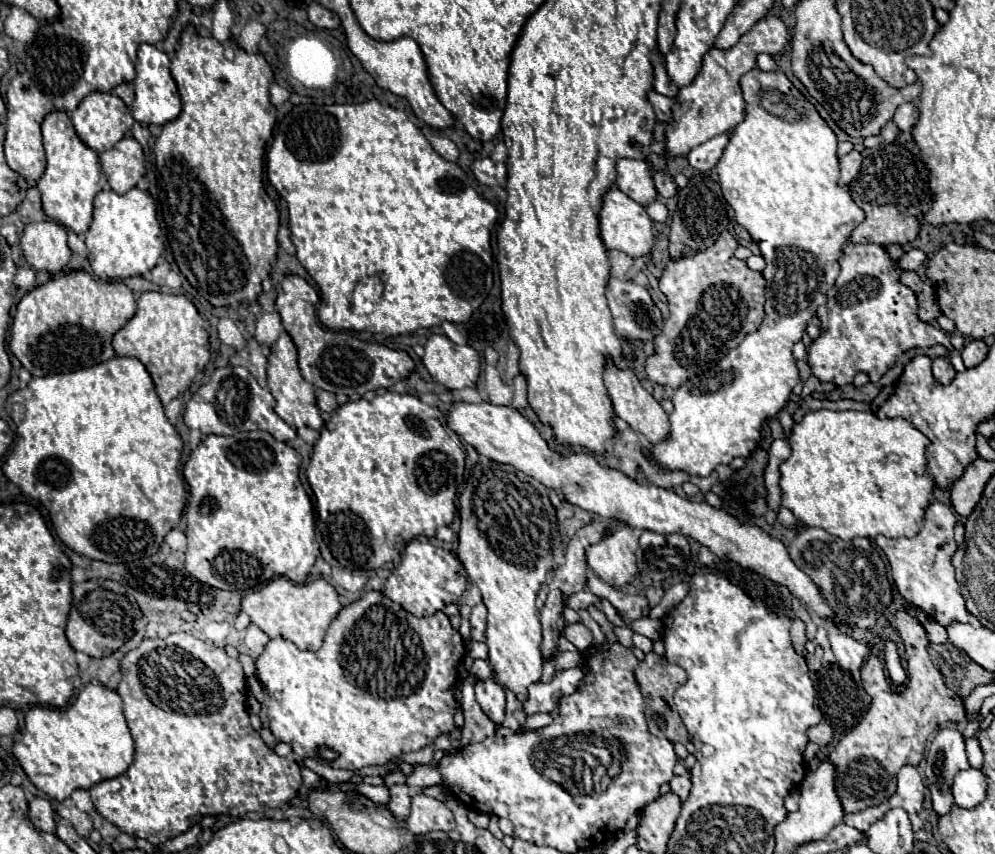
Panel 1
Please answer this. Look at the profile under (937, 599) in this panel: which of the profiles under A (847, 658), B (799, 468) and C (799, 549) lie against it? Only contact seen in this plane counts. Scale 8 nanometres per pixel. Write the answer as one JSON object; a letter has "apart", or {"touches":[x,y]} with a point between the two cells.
{"A":"apart","B":{"touches":[907,536]},"C":{"touches":[889,574]}}

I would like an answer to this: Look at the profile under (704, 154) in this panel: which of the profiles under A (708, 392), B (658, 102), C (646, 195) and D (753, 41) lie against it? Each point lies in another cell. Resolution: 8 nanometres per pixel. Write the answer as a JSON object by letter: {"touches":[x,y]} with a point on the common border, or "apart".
{"A":{"touches":[722,152]},"B":"apart","C":"apart","D":{"touches":[705,141]}}

